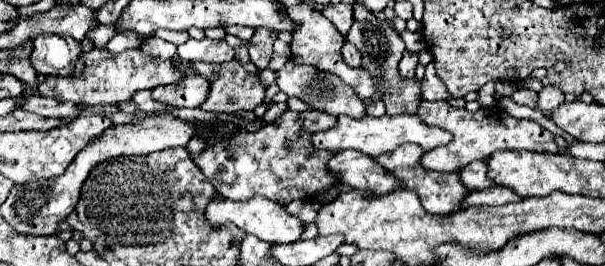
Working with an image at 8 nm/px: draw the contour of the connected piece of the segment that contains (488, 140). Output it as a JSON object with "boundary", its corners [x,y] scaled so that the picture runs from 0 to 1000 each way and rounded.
{"boundary":[[[699,380],[689,432],[716,477],[729,477],[742,500],[749,500],[749,530],[706,568],[706,583],[699,583],[696,620],[702,635],[716,635],[716,643],[736,643],[736,650],[749,650],[749,643],[762,643],[769,620],[782,613],[782,605],[802,605],[808,598],[818,568],[851,568],[851,560],[871,560],[871,568],[888,568],[888,575],[924,575],[924,553],[917,538],[917,515],[898,485],[891,462],[874,455],[874,447],[851,447],[845,440],[835,410],[825,402],[825,440],[818,432],[815,410],[792,410],[785,425],[775,425],[772,410],[752,410],[745,402],[739,380]]]}

